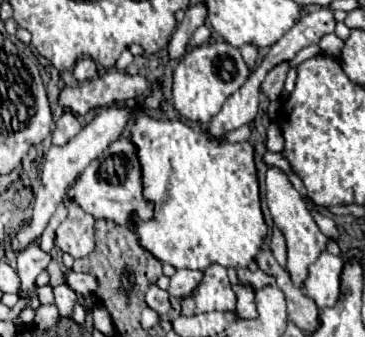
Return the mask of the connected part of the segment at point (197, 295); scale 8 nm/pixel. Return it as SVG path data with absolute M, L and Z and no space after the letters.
M209 264L203 270L203 278L197 288L179 298L181 314L195 316L213 310L233 310L235 308L235 294L227 280L227 268L219 264Z

